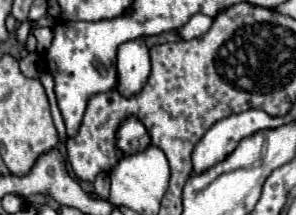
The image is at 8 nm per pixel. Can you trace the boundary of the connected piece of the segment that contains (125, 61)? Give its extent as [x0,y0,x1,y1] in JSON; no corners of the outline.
[118,38,150,96]

